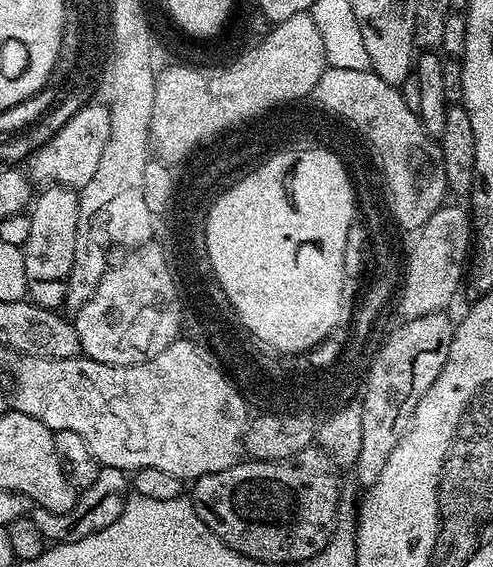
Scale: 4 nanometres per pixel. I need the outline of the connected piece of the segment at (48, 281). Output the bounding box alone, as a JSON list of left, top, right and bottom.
[23,184,79,310]

